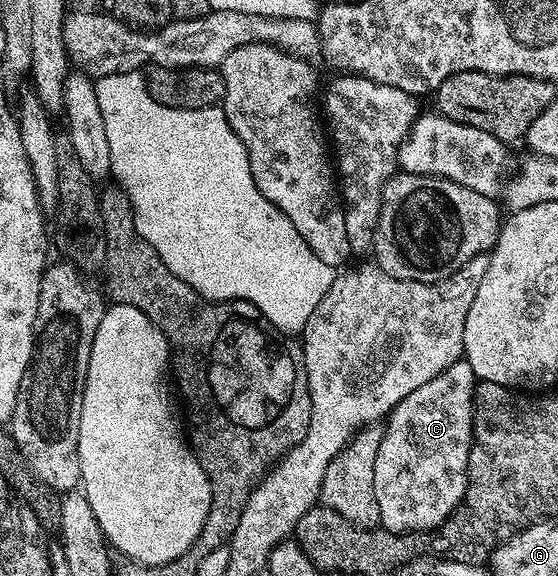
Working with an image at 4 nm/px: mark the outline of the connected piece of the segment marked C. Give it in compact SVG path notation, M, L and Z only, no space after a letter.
M466 358L459 359L449 365L449 369L437 373L433 381L425 381L421 389L413 389L413 393L402 399L387 416L373 469L373 497L377 501L382 530L430 533L459 508L459 502L465 497L469 453L475 437L476 382Z

